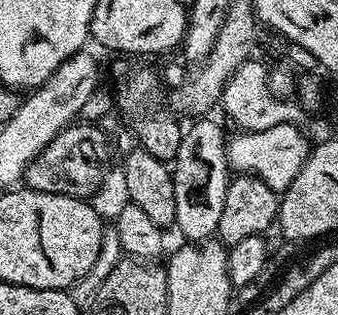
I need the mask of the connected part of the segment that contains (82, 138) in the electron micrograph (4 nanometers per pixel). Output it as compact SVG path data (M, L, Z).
M76 121L65 128L27 167L25 183L32 191L68 195L74 199L90 200L91 194L103 183L111 163L111 143L95 121Z

